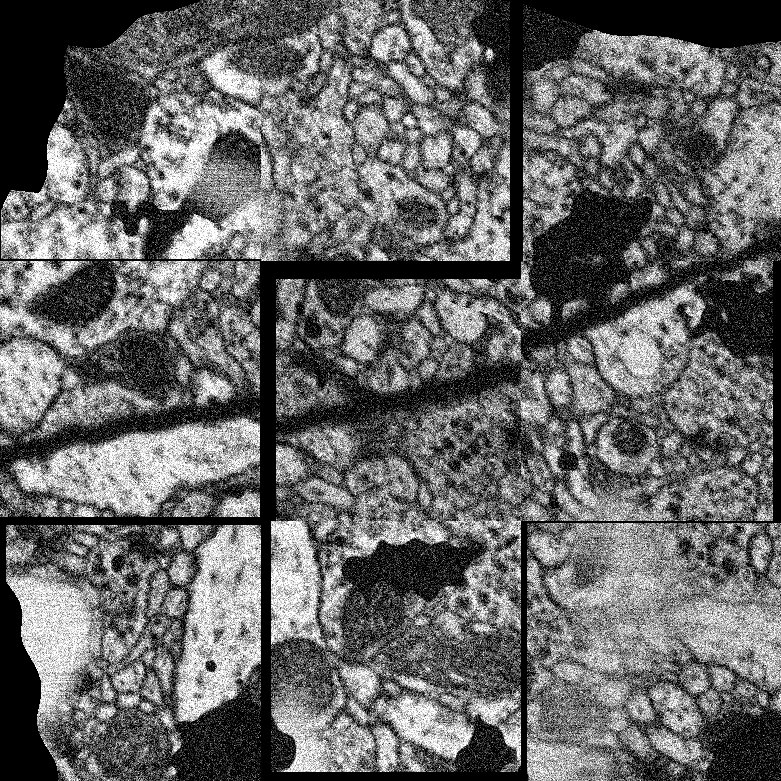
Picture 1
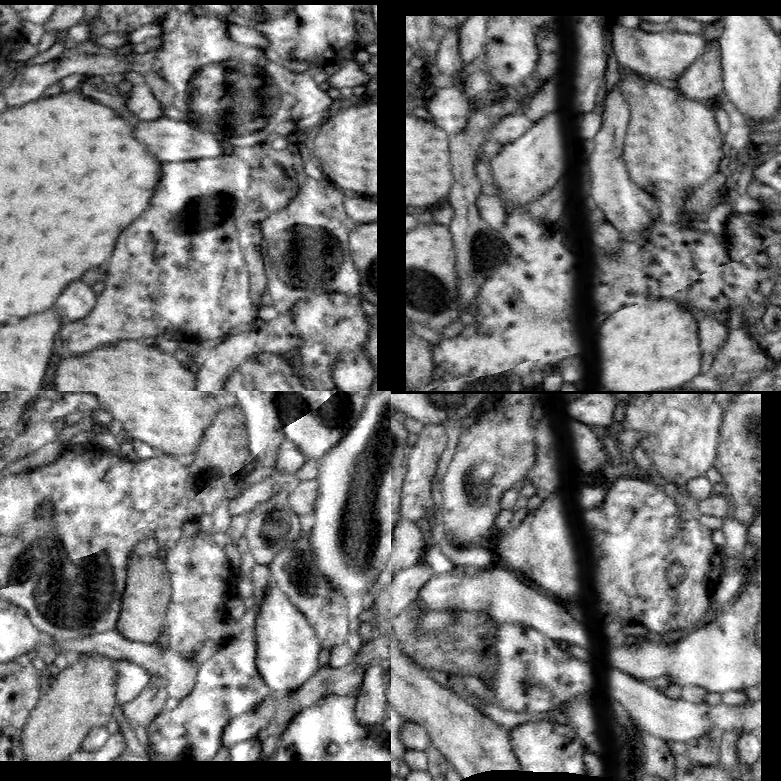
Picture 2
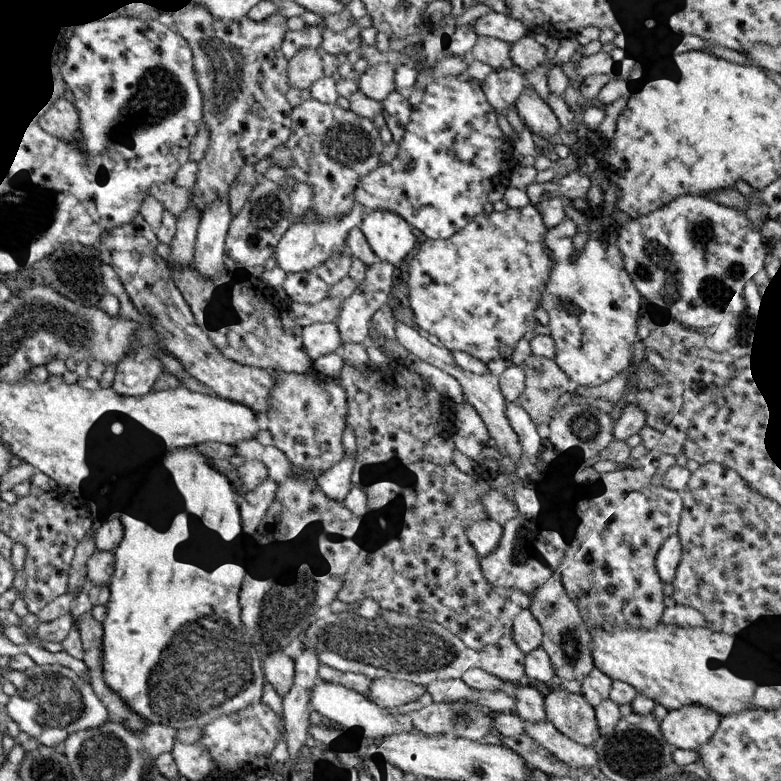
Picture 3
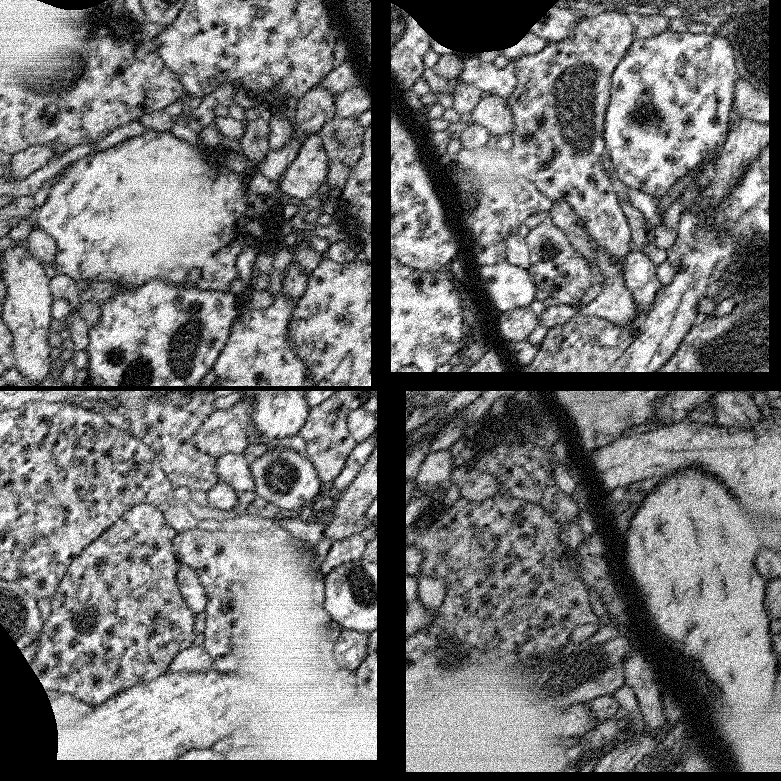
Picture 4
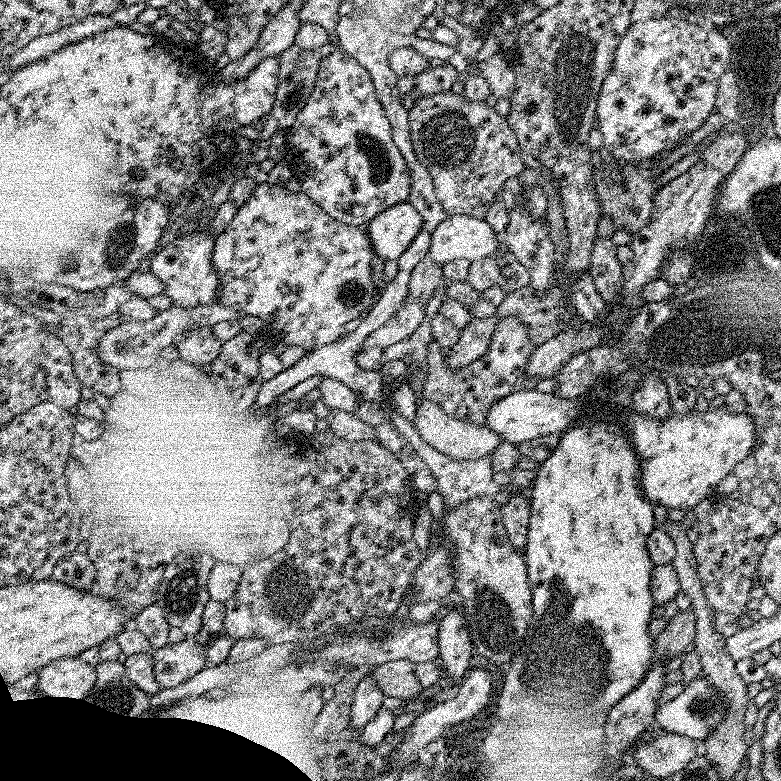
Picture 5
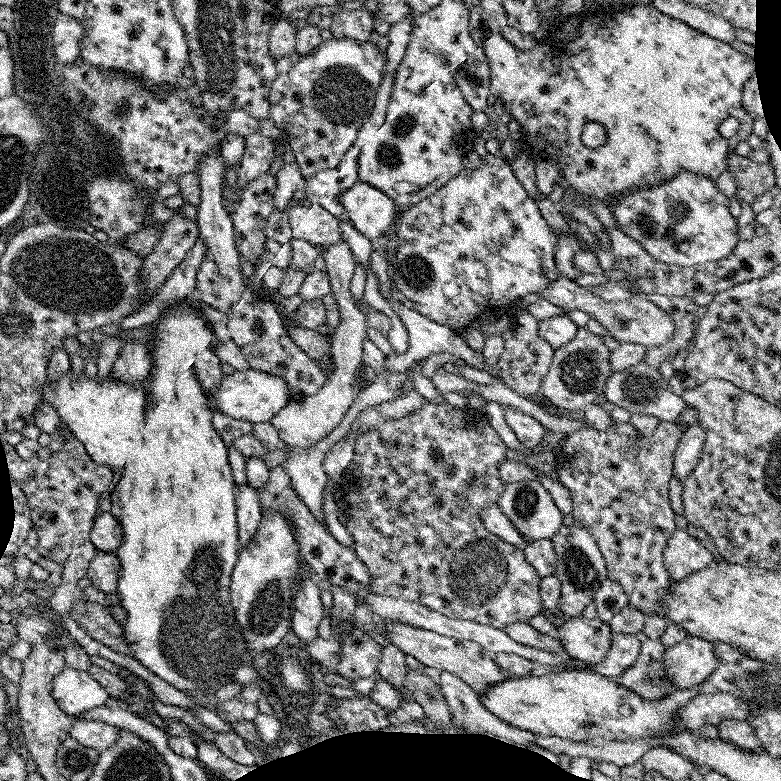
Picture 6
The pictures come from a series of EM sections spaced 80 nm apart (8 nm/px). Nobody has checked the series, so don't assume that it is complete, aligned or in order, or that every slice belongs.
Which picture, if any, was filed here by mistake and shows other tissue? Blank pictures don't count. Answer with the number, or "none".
2

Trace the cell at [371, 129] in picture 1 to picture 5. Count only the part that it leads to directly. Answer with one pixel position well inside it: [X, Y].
[502, 80]

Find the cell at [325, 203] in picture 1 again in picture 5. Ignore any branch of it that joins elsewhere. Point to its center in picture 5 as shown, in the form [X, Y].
[562, 59]

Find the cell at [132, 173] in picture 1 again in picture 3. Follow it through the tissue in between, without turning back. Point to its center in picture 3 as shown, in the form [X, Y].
[60, 120]

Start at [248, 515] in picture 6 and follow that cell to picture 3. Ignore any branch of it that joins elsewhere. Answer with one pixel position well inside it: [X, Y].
[252, 507]

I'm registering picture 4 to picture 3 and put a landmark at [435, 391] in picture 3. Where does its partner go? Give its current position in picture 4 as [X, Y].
[469, 433]

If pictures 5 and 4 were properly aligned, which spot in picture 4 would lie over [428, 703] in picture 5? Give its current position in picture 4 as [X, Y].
[619, 736]

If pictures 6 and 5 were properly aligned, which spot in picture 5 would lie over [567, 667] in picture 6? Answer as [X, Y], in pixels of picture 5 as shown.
[198, 689]

